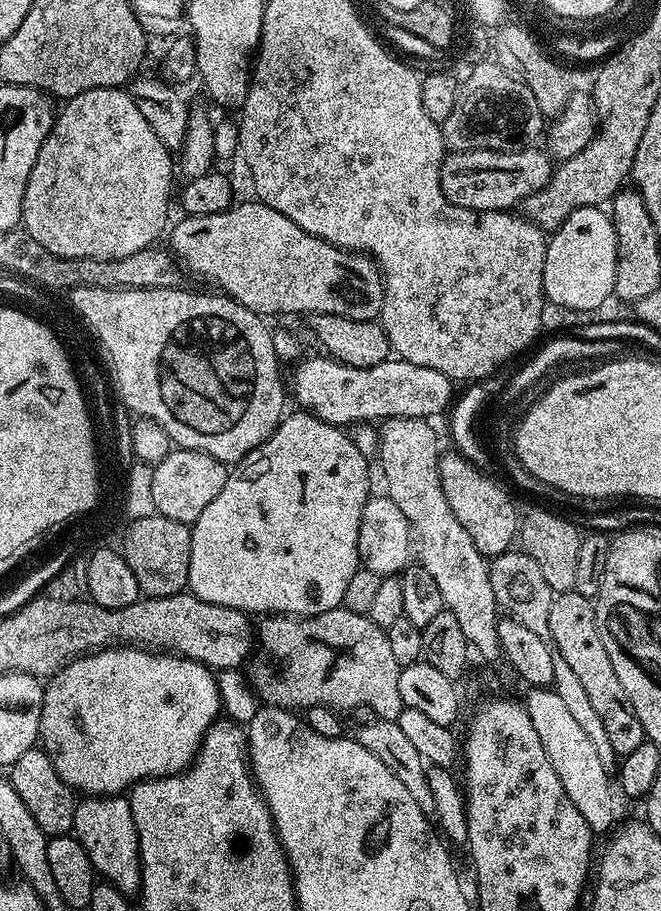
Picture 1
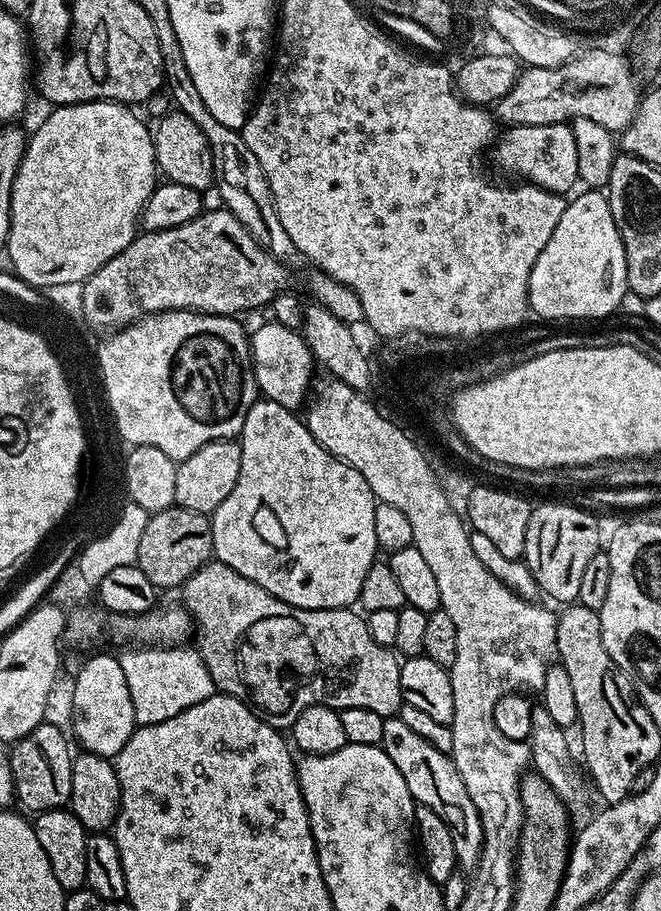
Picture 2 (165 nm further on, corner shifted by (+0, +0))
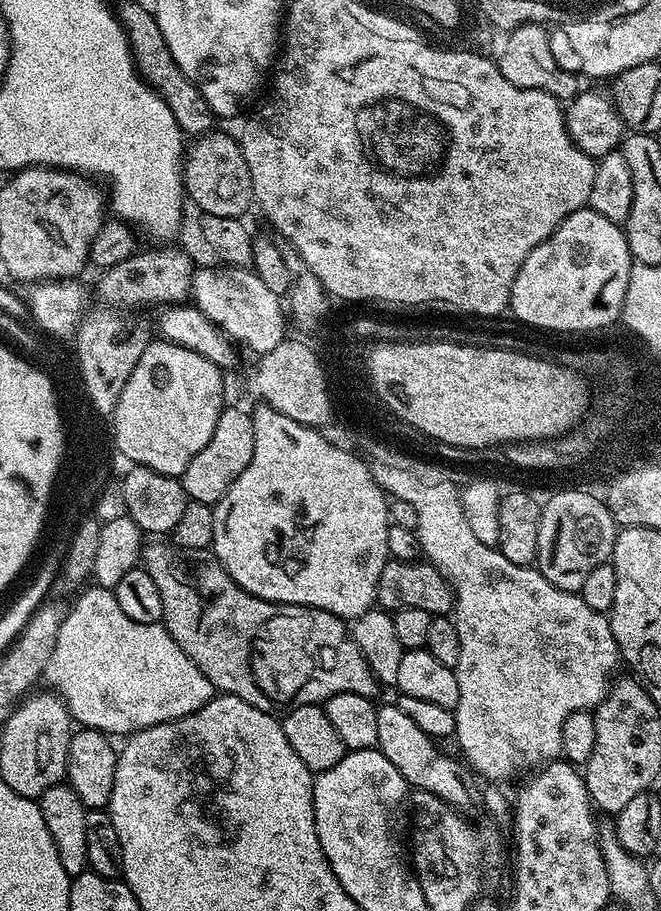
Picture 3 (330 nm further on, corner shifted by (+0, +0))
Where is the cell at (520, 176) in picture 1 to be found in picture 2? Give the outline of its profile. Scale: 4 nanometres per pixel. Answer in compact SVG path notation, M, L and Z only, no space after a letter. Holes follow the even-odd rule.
M517 124L509 127L507 130L499 133L498 139L491 145L492 160L505 172L508 176L516 176L512 178L519 178L521 181L529 184L534 184L538 188L544 188L547 192L559 192L561 194L568 194L573 191L572 187L577 187L580 175L578 174L578 145L574 142L574 134L568 124L547 124L546 126L526 126L525 124Z

